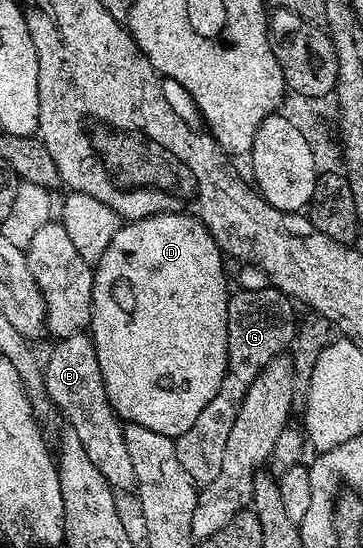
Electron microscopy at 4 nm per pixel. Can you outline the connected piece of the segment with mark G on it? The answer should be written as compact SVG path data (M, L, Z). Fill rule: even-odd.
M270 284L258 290L238 289L230 297L227 308L227 368L223 384L219 384L219 392L211 396L207 408L199 412L195 424L187 428L187 432L176 435L175 456L179 456L179 464L183 464L183 472L191 476L198 487L211 484L215 476L219 476L219 468L223 468L223 455L227 453L227 436L231 436L231 424L235 424L235 416L239 416L239 408L243 404L243 396L247 396L247 388L259 376L259 372L273 358L284 355L287 347L297 335L298 319L293 318L294 299Z

